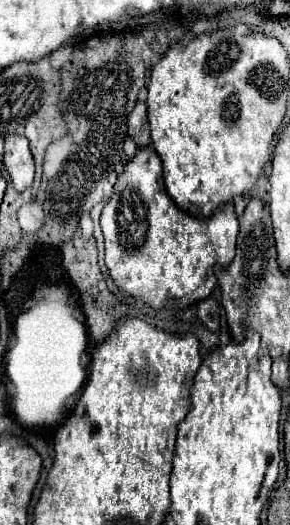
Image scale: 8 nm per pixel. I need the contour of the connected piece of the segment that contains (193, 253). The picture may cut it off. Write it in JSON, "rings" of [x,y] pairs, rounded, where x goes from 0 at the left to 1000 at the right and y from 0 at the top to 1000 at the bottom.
{"rings":[[[524,282],[476,286],[462,305],[434,312],[434,324],[407,339],[393,366],[352,400],[345,430],[366,457],[366,507],[393,541],[469,571],[517,579],[531,590],[648,587],[676,571],[717,568],[745,552],[738,510],[793,507],[821,450],[821,419],[800,389],[752,396],[724,419],[683,419],[593,385],[566,358],[552,301]]]}

